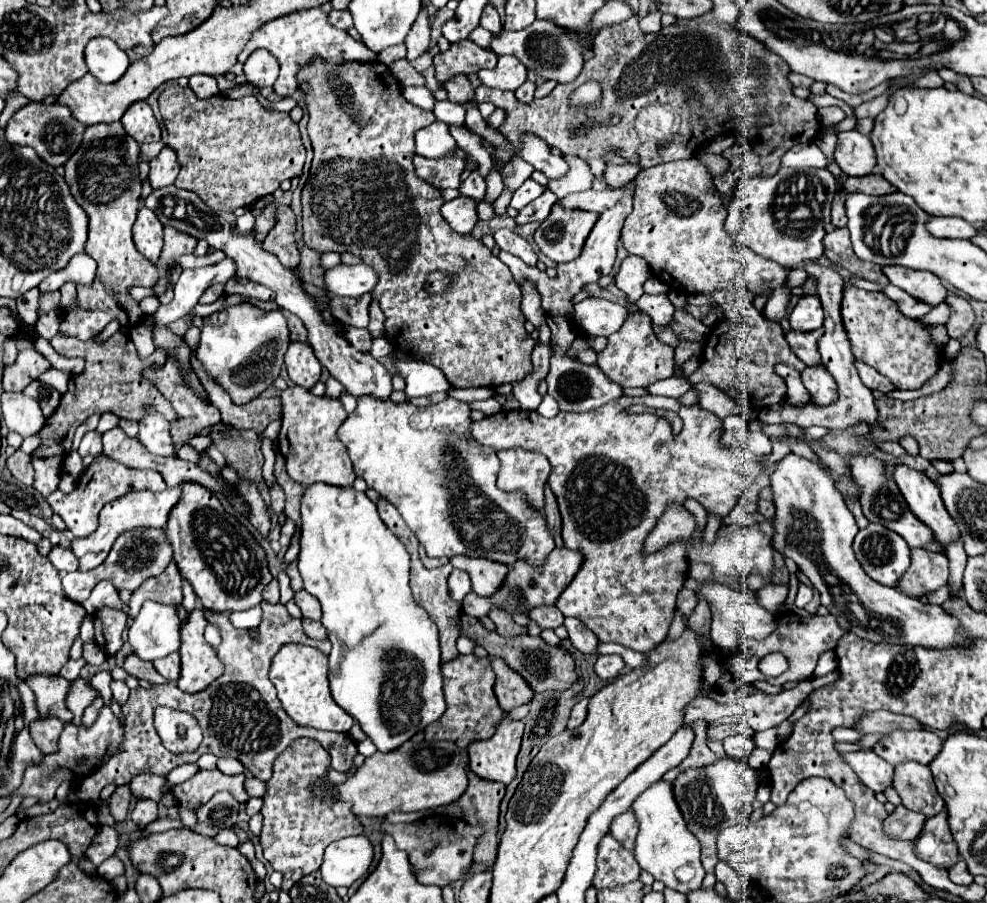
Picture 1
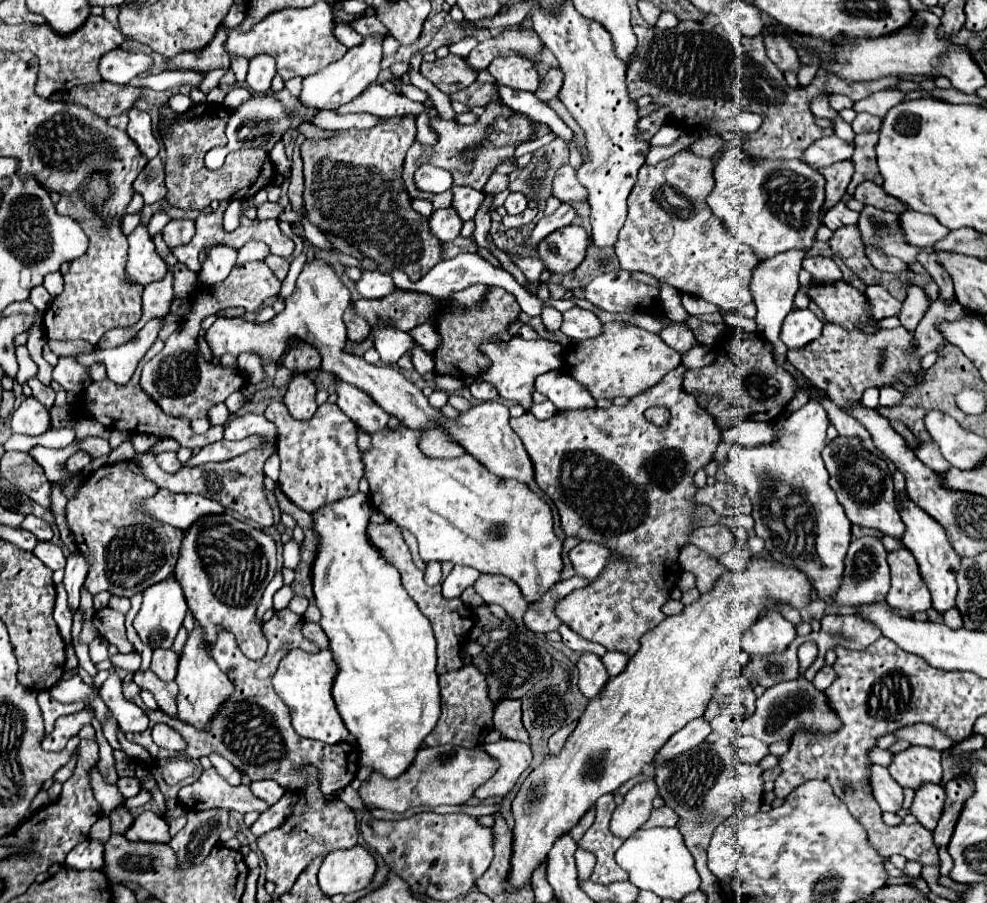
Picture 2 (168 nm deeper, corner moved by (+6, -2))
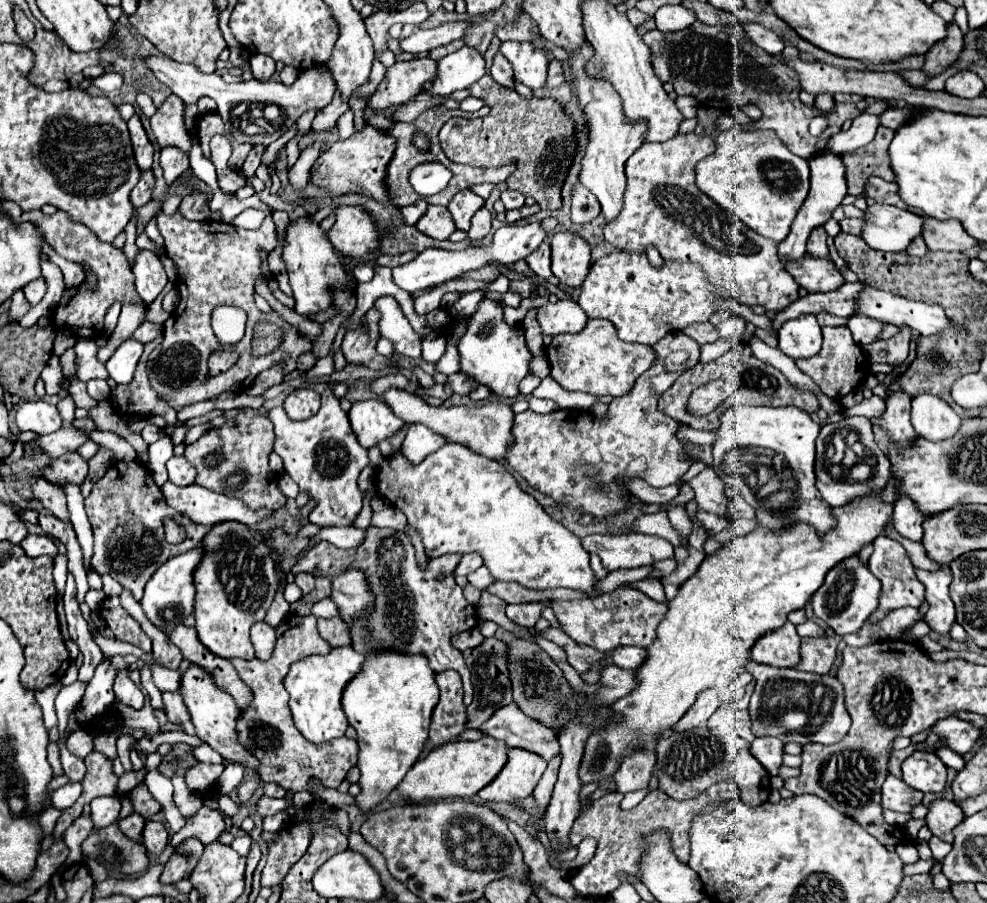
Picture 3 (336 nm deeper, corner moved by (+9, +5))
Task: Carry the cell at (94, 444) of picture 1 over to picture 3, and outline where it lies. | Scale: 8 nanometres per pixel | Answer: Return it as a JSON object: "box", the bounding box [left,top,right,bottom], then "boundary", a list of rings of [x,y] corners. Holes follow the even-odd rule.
{"box":[42,452,88,484],"boundary":[[[68,452],[52,460],[50,468],[42,476],[52,484],[64,484],[64,482],[82,484],[86,474],[88,474],[88,462],[78,452]]]}

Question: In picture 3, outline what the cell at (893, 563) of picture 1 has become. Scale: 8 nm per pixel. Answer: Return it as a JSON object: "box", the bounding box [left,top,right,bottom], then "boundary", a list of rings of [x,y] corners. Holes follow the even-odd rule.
{"box":[812,554,880,634],"boundary":[[[858,554],[848,556],[846,560],[838,562],[828,574],[824,584],[812,596],[814,614],[822,618],[836,634],[850,634],[858,632],[864,620],[878,608],[878,594],[880,594],[880,580],[868,570],[868,566],[860,560]]]}

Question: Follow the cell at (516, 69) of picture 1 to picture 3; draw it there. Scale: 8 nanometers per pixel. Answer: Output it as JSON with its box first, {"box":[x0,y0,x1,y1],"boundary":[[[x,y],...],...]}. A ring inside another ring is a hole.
{"box":[500,42,548,90],"boundary":[[[502,42],[500,44],[500,52],[508,58],[508,62],[512,64],[514,70],[514,80],[526,84],[528,88],[536,90],[544,86],[546,80],[546,70],[548,70],[548,58],[544,54],[542,48],[536,48],[532,42]]]}

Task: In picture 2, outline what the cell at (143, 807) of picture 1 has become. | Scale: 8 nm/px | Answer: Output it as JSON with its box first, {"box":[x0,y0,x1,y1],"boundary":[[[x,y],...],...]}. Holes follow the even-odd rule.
{"box":[125,811,171,843],"boundary":[[[151,811],[141,813],[131,825],[131,829],[125,833],[125,837],[129,841],[145,841],[145,843],[169,843],[171,841],[167,821]]]}

